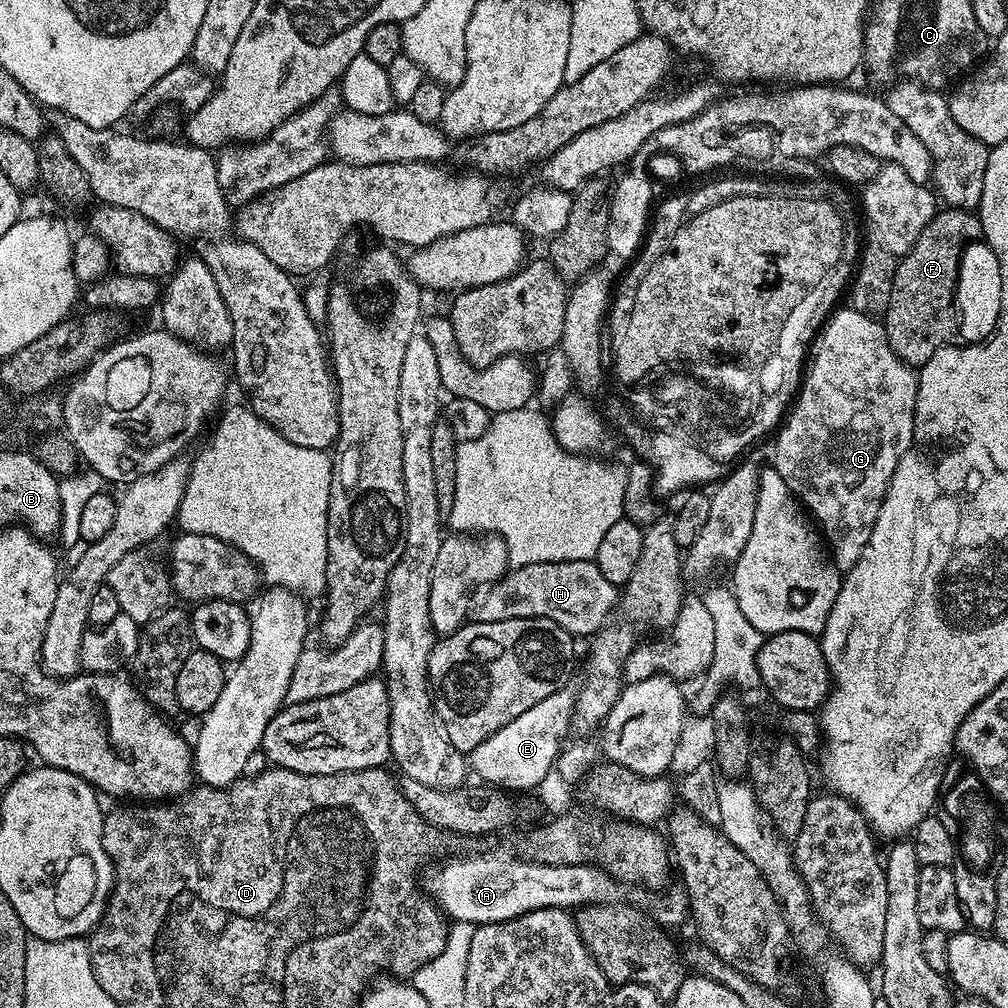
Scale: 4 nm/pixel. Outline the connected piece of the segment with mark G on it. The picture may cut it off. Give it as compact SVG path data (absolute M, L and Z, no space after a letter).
M851 306L842 308L833 311L810 345L810 359L799 393L787 413L786 423L779 429L774 467L814 517L837 568L847 570L858 562L874 530L874 522L878 522L878 510L892 475L912 446L918 372L892 349L887 330L875 315Z

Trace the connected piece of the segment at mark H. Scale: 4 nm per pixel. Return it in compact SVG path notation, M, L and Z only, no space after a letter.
M595 559L567 560L566 562L538 562L530 566L515 568L509 571L496 585L493 585L477 612L474 612L475 621L498 622L509 621L510 618L550 618L558 622L574 638L580 636L591 637L609 623L608 615L618 608L618 588L602 574Z

